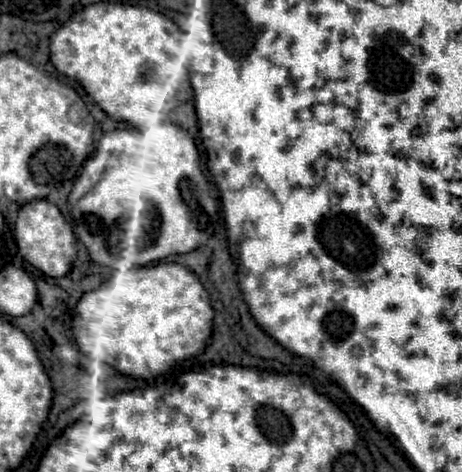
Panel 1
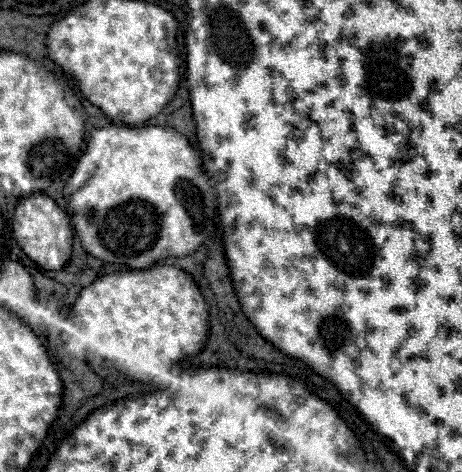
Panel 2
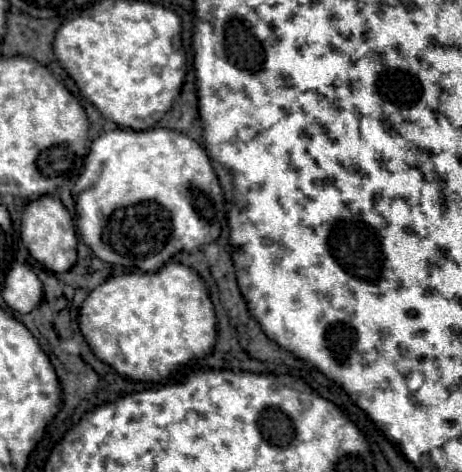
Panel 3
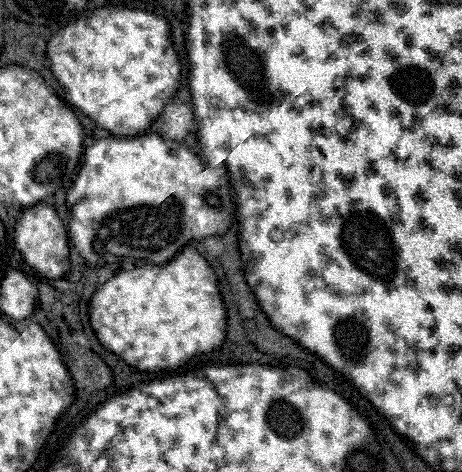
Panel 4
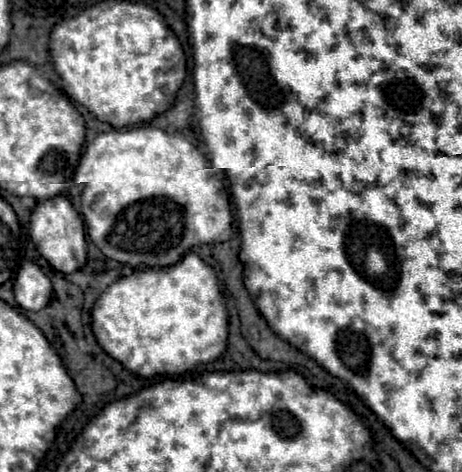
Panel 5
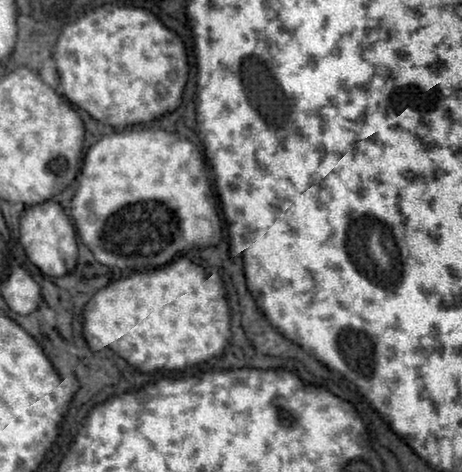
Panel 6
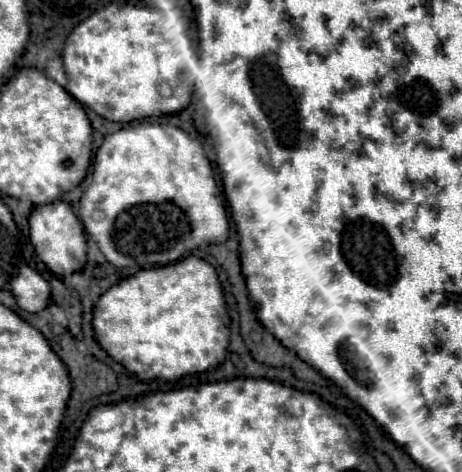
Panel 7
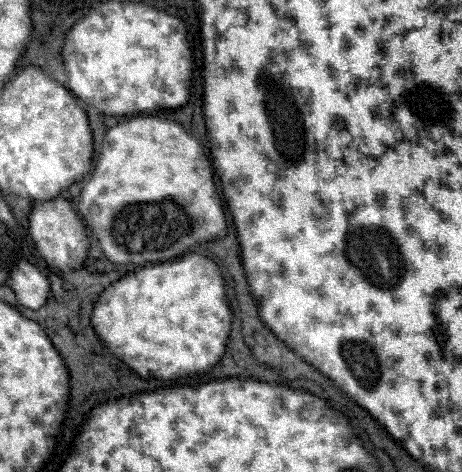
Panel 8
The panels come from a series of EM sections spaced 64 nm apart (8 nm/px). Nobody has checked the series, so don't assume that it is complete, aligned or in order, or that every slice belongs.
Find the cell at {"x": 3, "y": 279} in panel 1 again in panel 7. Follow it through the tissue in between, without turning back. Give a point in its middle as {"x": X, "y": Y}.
{"x": 33, "y": 294}

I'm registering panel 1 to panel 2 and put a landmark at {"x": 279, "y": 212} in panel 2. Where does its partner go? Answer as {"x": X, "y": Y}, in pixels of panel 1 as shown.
{"x": 286, "y": 209}

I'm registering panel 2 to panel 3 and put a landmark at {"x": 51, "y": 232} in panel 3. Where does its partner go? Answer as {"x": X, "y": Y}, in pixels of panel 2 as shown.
{"x": 45, "y": 230}

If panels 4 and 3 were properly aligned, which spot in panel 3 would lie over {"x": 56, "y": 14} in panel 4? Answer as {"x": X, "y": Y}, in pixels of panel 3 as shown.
{"x": 64, "y": 7}

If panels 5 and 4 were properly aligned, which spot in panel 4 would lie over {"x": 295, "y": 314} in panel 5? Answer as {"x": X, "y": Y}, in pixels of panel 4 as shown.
{"x": 296, "y": 307}

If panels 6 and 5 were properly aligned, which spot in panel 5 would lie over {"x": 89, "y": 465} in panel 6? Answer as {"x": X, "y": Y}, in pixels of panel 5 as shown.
{"x": 90, "y": 469}

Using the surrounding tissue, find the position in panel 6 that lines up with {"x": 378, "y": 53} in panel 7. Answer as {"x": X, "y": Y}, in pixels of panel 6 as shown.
{"x": 374, "y": 60}

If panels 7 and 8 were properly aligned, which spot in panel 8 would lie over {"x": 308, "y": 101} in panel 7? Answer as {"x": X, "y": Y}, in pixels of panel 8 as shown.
{"x": 310, "y": 104}

